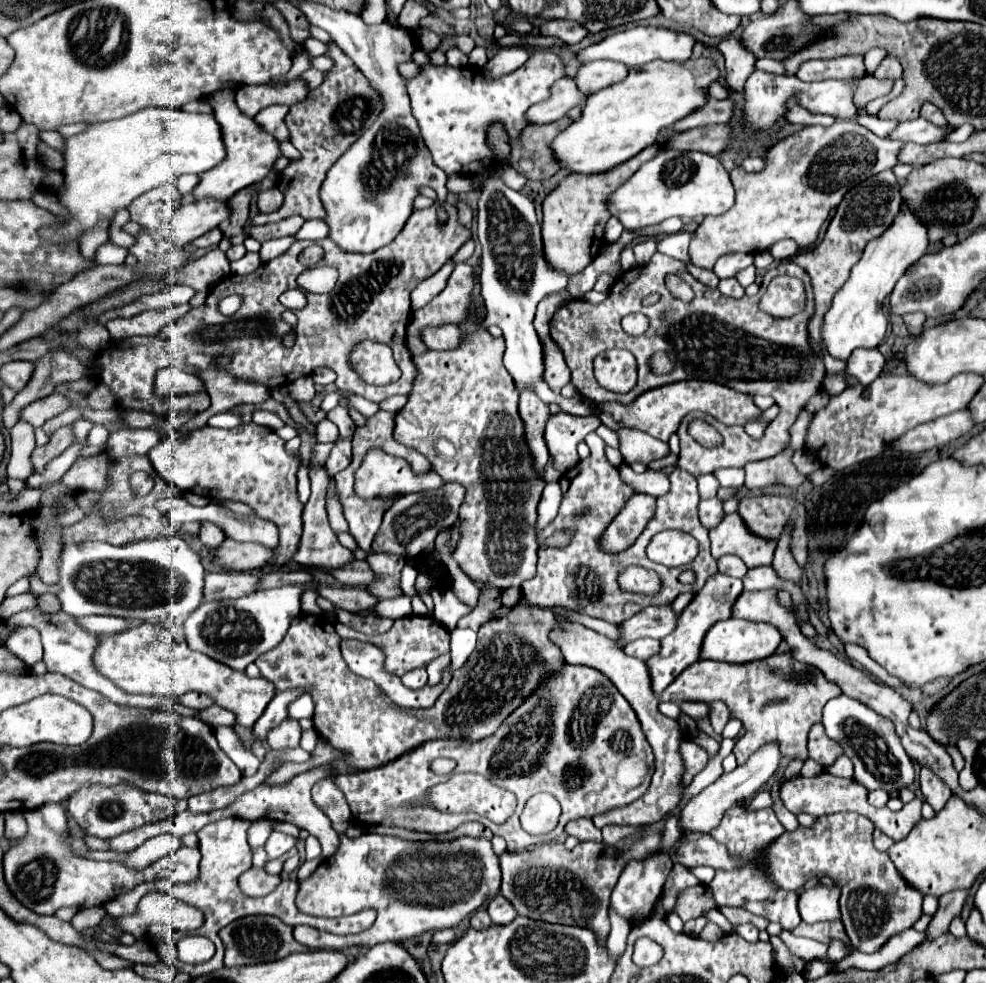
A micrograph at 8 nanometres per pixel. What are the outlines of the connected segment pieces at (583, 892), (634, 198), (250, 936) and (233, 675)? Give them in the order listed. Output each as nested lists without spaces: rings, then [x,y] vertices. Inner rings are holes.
[[[647,829],[643,833],[643,839],[635,841],[627,851],[619,851],[611,845],[605,843],[593,843],[593,841],[585,841],[579,843],[577,847],[573,847],[571,851],[565,849],[563,843],[551,841],[551,843],[543,843],[543,845],[533,845],[529,849],[523,851],[503,851],[499,855],[501,861],[501,871],[503,871],[503,883],[501,883],[501,895],[507,897],[513,907],[517,909],[519,915],[525,915],[529,919],[537,919],[537,921],[547,921],[547,923],[563,923],[563,925],[575,925],[575,927],[585,927],[591,929],[597,935],[597,945],[605,945],[611,925],[609,925],[609,897],[611,891],[623,871],[623,867],[631,861],[631,859],[649,859],[653,855],[657,855],[661,851],[661,839],[663,833],[661,831],[653,831]]]
[[[665,149],[655,159],[641,165],[641,169],[631,177],[623,187],[619,187],[611,199],[611,215],[619,217],[625,229],[639,229],[647,225],[661,223],[667,217],[707,217],[725,213],[735,201],[735,191],[729,179],[727,169],[719,163],[717,157],[707,153],[677,151]]]
[[[249,915],[241,917],[227,927],[219,931],[219,937],[225,945],[225,967],[241,967],[241,965],[253,965],[253,963],[265,963],[265,961],[277,961],[285,955],[309,951],[305,945],[297,943],[293,939],[293,927],[285,925],[277,917],[269,915]]]
[[[143,623],[117,635],[103,635],[93,655],[93,665],[103,677],[111,679],[127,693],[175,697],[189,691],[205,693],[213,697],[219,707],[233,711],[237,715],[237,723],[243,727],[253,727],[275,695],[275,685],[271,681],[263,677],[247,677],[245,671],[229,669],[203,653],[193,653],[185,645],[183,637],[173,637],[161,627],[161,623]],[[181,667],[185,671],[181,671]]]

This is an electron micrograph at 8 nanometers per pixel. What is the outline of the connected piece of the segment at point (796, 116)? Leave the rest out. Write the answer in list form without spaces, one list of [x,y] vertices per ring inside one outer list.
[[[791,99],[787,103],[789,109],[785,109],[787,115],[787,123],[801,123],[801,125],[831,125],[835,121],[835,117],[831,115],[817,115],[817,113],[809,113],[807,109],[803,109],[801,105],[795,103],[795,99]]]

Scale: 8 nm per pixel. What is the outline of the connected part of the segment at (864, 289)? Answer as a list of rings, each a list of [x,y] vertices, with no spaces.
[[[901,205],[893,225],[881,233],[879,237],[871,239],[851,271],[847,283],[837,291],[829,313],[825,315],[823,325],[823,341],[828,353],[839,360],[847,360],[851,351],[856,348],[875,349],[885,338],[887,331],[887,317],[883,315],[883,301],[893,291],[899,277],[919,259],[925,255],[929,245],[927,227],[921,223],[917,213]]]

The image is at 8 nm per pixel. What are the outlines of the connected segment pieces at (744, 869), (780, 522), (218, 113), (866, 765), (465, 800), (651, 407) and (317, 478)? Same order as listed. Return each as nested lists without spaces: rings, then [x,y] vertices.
[[[739,805],[739,807],[729,809],[729,813],[725,813],[721,825],[717,829],[713,829],[711,837],[715,841],[721,841],[727,847],[727,853],[733,859],[743,861],[743,865],[739,869],[733,869],[733,871],[717,871],[715,873],[715,877],[709,883],[709,887],[713,891],[713,899],[715,899],[717,907],[729,905],[729,907],[745,909],[745,901],[755,901],[755,905],[753,905],[755,915],[765,917],[771,923],[779,923],[787,931],[791,931],[793,927],[797,927],[801,923],[799,909],[797,909],[799,895],[795,891],[777,889],[765,877],[765,863],[763,863],[765,851],[783,833],[785,833],[785,827],[779,823],[779,819],[777,819],[773,809],[749,811],[745,805]]]
[[[759,495],[759,497],[743,497],[739,503],[739,513],[743,517],[743,521],[747,521],[749,531],[761,535],[761,537],[781,537],[781,531],[785,529],[787,521],[795,521],[795,529],[793,529],[793,557],[795,561],[803,567],[807,563],[807,545],[809,545],[809,537],[807,537],[807,517],[805,517],[805,507],[803,503],[791,499],[791,497],[783,497],[783,495]]]
[[[223,89],[211,95],[209,99],[213,107],[213,115],[223,129],[223,141],[227,147],[227,157],[217,169],[201,175],[199,185],[193,189],[193,197],[233,197],[239,189],[245,189],[253,183],[259,183],[273,169],[273,163],[279,159],[279,141],[267,133],[261,125],[255,123],[253,117],[247,117],[235,105],[235,93],[231,89]]]
[[[841,693],[825,705],[821,721],[825,725],[827,735],[839,741],[845,755],[855,765],[855,781],[865,785],[869,791],[883,789],[891,795],[903,787],[909,787],[915,781],[913,761],[905,753],[901,739],[895,733],[895,725],[887,717],[875,713],[861,701]]]
[[[455,773],[451,775],[449,781],[435,785],[427,795],[425,801],[431,803],[431,807],[439,809],[441,813],[463,813],[463,811],[473,811],[477,815],[483,815],[495,823],[507,821],[515,813],[517,799],[513,793],[493,785],[489,779],[477,773]]]
[[[699,379],[679,381],[679,383],[669,383],[663,387],[649,389],[645,393],[641,393],[629,405],[623,405],[617,401],[605,401],[605,403],[599,403],[595,409],[595,413],[601,417],[601,423],[607,425],[609,429],[615,429],[615,431],[619,431],[623,427],[637,429],[637,431],[645,431],[651,437],[657,437],[661,441],[667,441],[669,435],[677,431],[681,419],[691,411],[709,413],[725,425],[745,425],[749,419],[755,419],[761,413],[761,409],[753,405],[749,395],[737,393],[737,391],[733,391],[725,385],[713,383],[713,381],[699,381]]]
[[[311,467],[309,469],[309,479],[311,487],[311,495],[309,500],[304,505],[302,513],[303,532],[301,535],[301,541],[299,541],[299,547],[293,555],[291,561],[299,563],[299,565],[321,565],[321,567],[341,567],[345,565],[347,561],[353,559],[353,553],[349,549],[345,549],[333,529],[329,527],[329,521],[327,521],[327,513],[325,513],[325,489],[327,489],[327,483],[329,483],[329,475],[325,471],[325,467]]]

